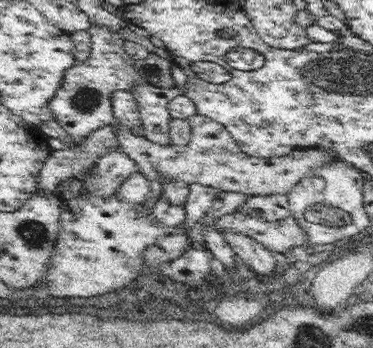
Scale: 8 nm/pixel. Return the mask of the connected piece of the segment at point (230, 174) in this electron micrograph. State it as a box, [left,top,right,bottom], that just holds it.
[110,114,343,198]

